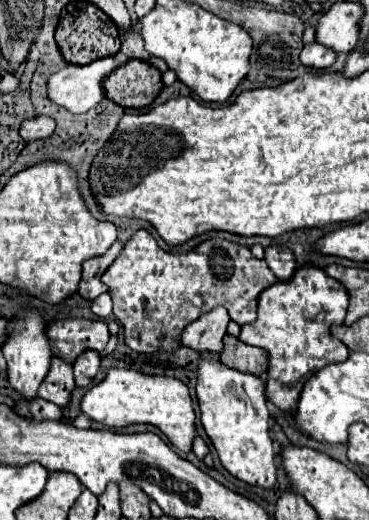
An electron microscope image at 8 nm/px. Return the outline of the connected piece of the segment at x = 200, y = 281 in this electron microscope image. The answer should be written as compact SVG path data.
M139 229L123 245L121 255L103 273L101 281L109 287L113 313L123 327L125 345L137 353L153 355L157 351L177 351L183 329L217 305L223 305L229 319L237 325L255 321L257 299L277 277L263 259L255 259L247 247L227 239L215 237L187 255L171 255L145 229Z

